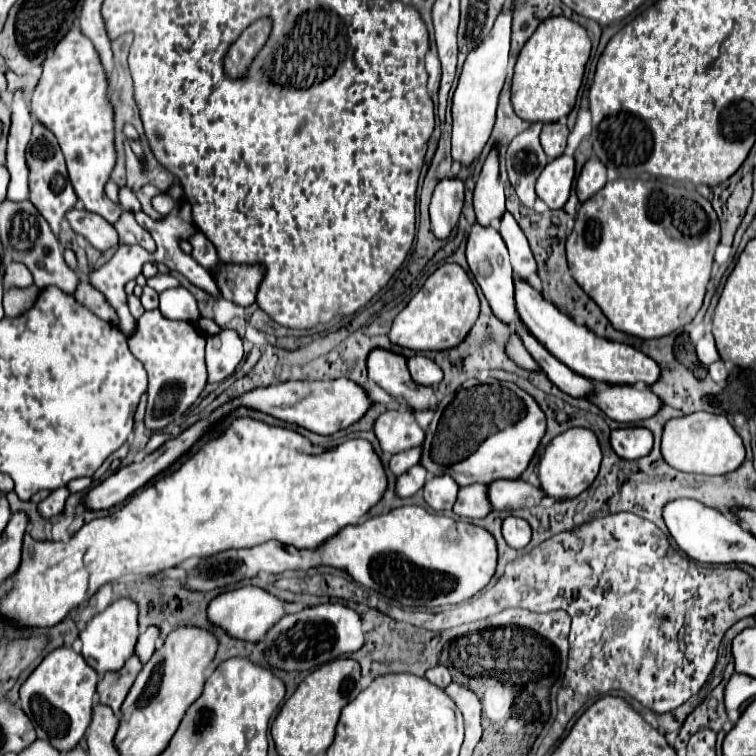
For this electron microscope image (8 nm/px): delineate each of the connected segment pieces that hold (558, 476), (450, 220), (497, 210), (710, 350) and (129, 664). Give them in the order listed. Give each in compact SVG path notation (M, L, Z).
M573 428L565 434L559 434L545 450L539 462L539 480L541 488L551 498L575 498L595 480L601 466L601 448L593 430L589 428Z
M443 178L435 186L435 192L429 204L429 214L431 214L433 234L437 238L447 238L453 226L457 224L463 208L463 190L465 190L465 184L461 178Z
M497 146L491 148L483 170L479 174L473 206L477 214L477 222L483 226L497 224L495 220L501 220L501 214L505 212L505 194L503 194L503 182L499 176L499 150Z
M707 334L707 336L703 336L703 338L697 342L697 356L699 356L699 362L701 362L703 366L709 366L709 364L721 360L721 358L719 358L719 352L717 352L717 348L715 348L713 334Z
M131 656L123 664L121 670L105 672L97 684L99 702L109 706L119 716L119 708L121 708L121 704L133 684L133 678L139 674L139 670L141 670L141 662L137 662L137 656Z

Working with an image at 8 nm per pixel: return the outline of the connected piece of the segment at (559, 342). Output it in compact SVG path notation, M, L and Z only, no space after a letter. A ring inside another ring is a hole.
M513 278L515 284L515 308L521 318L521 322L527 326L527 330L565 366L569 366L573 372L595 380L599 384L609 384L609 386L633 386L637 382L643 382L647 386L655 384L659 378L659 366L655 360L645 356L643 352L635 350L633 346L621 344L621 342L611 342L595 336L589 328L575 324L567 314L563 314L553 302L545 300L529 282L523 278Z

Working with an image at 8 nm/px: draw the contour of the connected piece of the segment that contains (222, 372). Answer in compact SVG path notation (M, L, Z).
M221 330L219 334L207 336L207 370L209 370L209 382L221 382L227 376L235 372L243 358L243 342L235 330Z

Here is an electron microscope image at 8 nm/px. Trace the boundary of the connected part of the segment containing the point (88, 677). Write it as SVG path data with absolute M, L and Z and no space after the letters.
M73 648L51 650L23 682L19 698L23 712L35 724L37 738L49 740L61 752L75 748L91 722L97 678L97 672Z

